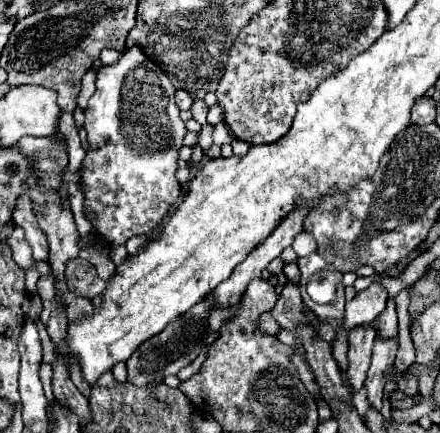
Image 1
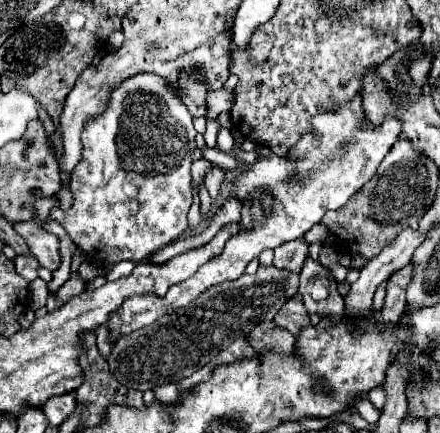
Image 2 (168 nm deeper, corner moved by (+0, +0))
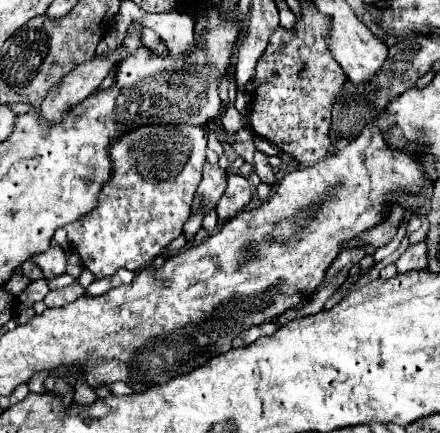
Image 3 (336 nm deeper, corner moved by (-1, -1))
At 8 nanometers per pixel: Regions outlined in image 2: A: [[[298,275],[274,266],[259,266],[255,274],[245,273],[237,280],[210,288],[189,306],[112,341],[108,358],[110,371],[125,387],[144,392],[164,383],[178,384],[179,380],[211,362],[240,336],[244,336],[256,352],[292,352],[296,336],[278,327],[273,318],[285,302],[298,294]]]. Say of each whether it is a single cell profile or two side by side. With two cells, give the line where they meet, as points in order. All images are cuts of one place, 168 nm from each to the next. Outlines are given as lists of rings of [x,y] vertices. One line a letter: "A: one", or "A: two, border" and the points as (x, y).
A: two, border (272, 320), (266, 320), (257, 324), (244, 336)

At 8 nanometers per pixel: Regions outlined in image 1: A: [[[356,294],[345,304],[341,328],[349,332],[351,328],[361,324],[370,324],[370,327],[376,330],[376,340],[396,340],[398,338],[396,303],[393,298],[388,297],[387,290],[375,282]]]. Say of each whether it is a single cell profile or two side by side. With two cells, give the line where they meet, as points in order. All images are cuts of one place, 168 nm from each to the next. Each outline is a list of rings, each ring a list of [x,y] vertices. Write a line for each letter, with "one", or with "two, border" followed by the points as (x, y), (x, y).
A: two, border (388, 297), (383, 310), (369, 323)

